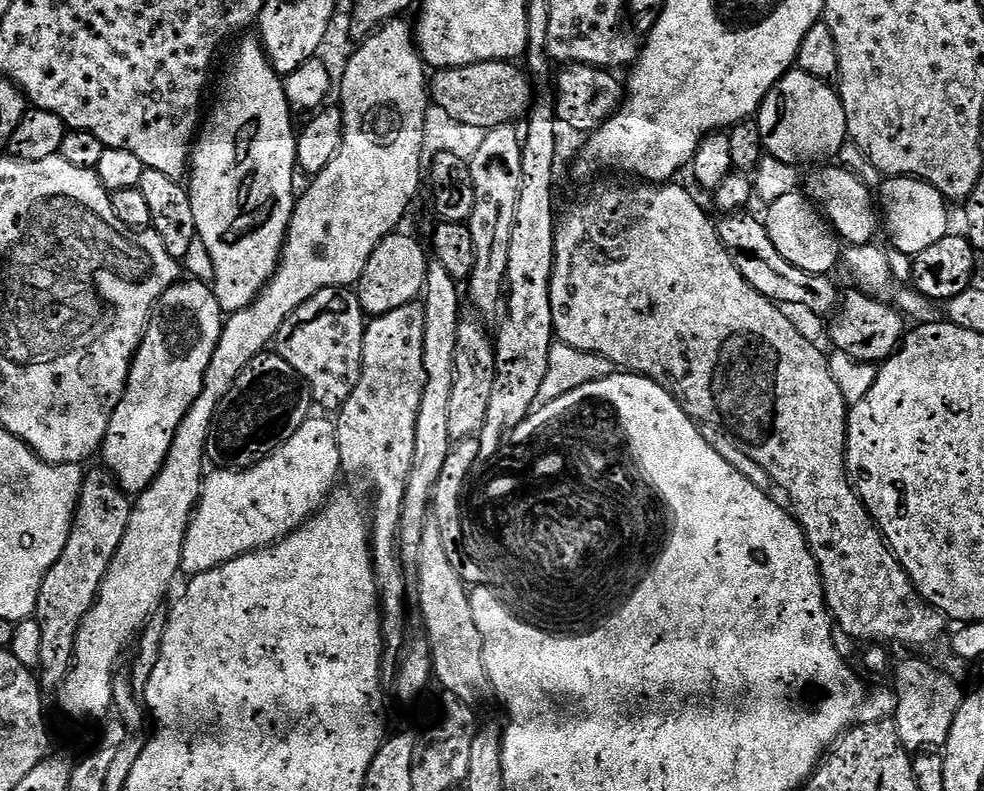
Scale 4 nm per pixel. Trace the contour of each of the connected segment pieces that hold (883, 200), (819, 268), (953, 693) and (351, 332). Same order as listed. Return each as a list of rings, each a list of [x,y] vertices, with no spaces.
[[[893,176],[885,179],[878,189],[878,208],[882,213],[883,231],[885,228],[892,239],[891,247],[908,257],[918,255],[922,250],[934,246],[934,242],[949,235],[949,201],[925,180],[915,180],[912,176]]]
[[[795,191],[782,195],[765,211],[767,211],[766,218],[763,217],[762,223],[767,230],[767,236],[784,260],[815,276],[825,276],[831,273],[830,270],[841,259],[842,244],[811,200],[803,193]]]
[[[904,660],[896,668],[894,687],[894,723],[900,741],[909,753],[943,749],[948,740],[950,726],[954,726],[956,711],[960,709],[962,692],[948,676],[931,668],[924,660]]]
[[[327,288],[314,294],[282,322],[274,341],[275,355],[281,356],[304,381],[317,409],[335,414],[354,394],[362,370],[365,327],[366,313],[359,295],[348,288]]]

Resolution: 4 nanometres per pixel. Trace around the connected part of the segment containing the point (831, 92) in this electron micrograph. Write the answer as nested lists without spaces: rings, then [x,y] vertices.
[[[794,68],[780,79],[772,88],[770,94],[763,100],[756,115],[759,126],[761,147],[763,151],[779,161],[787,164],[803,166],[808,162],[818,164],[826,158],[837,157],[841,147],[847,143],[848,127],[846,114],[842,107],[839,93],[825,81],[818,80],[804,71]]]

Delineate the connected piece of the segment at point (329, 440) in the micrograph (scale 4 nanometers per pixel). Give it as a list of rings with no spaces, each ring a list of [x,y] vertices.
[[[324,414],[309,415],[308,420],[302,422],[298,430],[294,430],[294,438],[290,438],[281,448],[271,452],[253,468],[209,471],[200,485],[200,500],[188,522],[188,533],[182,546],[180,572],[186,574],[185,577],[191,578],[209,572],[219,564],[245,556],[247,552],[257,552],[259,548],[267,548],[268,545],[281,540],[283,536],[288,536],[324,507],[324,501],[328,499],[334,488],[332,482],[340,475],[336,425]]]

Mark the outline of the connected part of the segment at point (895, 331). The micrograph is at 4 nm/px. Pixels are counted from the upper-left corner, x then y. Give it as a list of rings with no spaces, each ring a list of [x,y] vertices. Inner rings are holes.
[[[863,291],[843,293],[832,320],[832,344],[841,357],[855,360],[858,364],[881,365],[889,360],[900,347],[905,335],[904,320],[895,307],[882,304]]]

